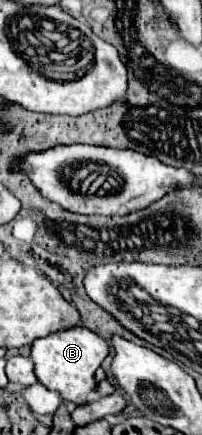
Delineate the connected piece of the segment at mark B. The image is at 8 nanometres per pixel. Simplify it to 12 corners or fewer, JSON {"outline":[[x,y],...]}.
{"outline":[[83,326],[33,342],[37,380],[77,406],[109,344]]}

